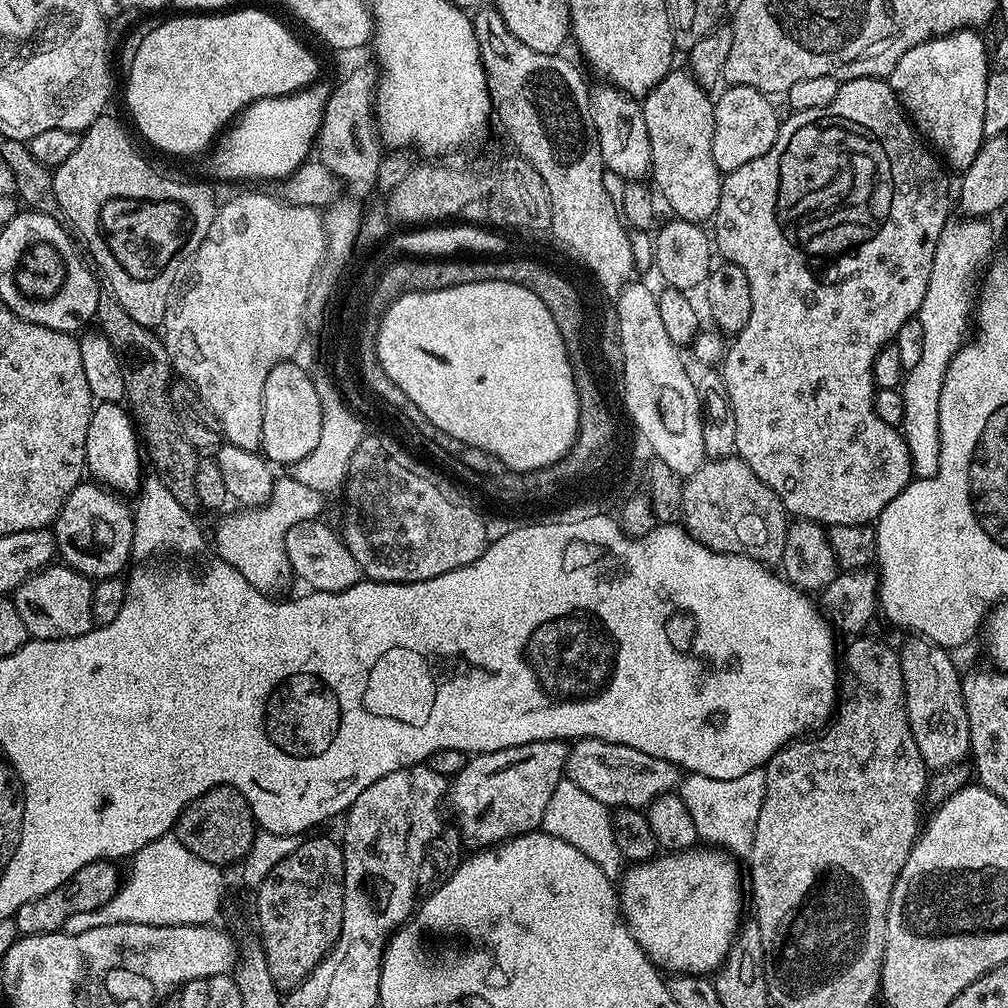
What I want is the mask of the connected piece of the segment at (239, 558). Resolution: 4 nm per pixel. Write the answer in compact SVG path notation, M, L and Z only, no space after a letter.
M289 476L280 477L273 483L271 498L266 504L259 508L238 508L236 512L226 515L216 528L216 548L215 553L220 559L227 562L228 565L238 570L240 574L255 589L258 589L264 595L277 595L277 590L286 589L291 580L294 580L294 573L289 564L289 559L286 558L285 538L286 533L291 526L298 525L299 522L310 521L317 519L322 513L323 493L309 488Z

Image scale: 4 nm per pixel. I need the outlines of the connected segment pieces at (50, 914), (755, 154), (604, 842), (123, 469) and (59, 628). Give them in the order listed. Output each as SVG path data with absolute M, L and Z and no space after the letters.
M111 860L90 862L82 866L82 870L78 870L78 874L74 874L65 884L50 890L50 894L31 900L26 906L19 908L14 919L20 935L37 936L59 932L70 914L86 914L86 910L98 910L98 906L106 906L106 902L114 898L122 883L122 872L116 868L119 867Z
M733 84L723 89L725 92L714 100L714 162L721 173L727 174L738 170L738 166L746 166L746 162L754 162L754 158L762 158L770 146L774 146L774 138L778 134L782 120L776 117L776 108L765 93L754 90L750 86Z
M565 778L558 782L554 794L550 797L550 802L546 806L546 814L542 814L540 828L554 838L562 838L562 842L570 842L577 850L582 850L602 874L606 874L609 880L616 882L621 879L620 867L626 864L625 858L619 852L619 848L614 838L612 829L613 813L610 808L586 794L580 786Z
M97 403L92 410L90 430L86 430L84 462L87 475L117 494L139 493L142 483L140 456L142 458L142 440L129 409L123 403Z
M63 563L35 572L16 588L16 609L33 640L65 640L86 634L94 626L92 618L93 581Z

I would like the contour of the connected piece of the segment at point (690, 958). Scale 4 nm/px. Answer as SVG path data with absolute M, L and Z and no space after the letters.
M693 846L681 854L660 854L646 861L633 884L627 878L619 881L620 912L626 918L630 917L634 925L632 937L657 968L668 974L708 976L724 963L742 923L740 872L735 863L737 861L723 850L711 846Z

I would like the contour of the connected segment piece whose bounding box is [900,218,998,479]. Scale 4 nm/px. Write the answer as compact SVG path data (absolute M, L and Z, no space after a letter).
M986 218L959 219L949 219L939 234L930 283L916 315L922 324L922 360L905 373L900 387L906 407L900 430L910 450L913 473L919 479L928 479L937 472L940 457L938 399L942 382L950 362L967 339L968 324L970 330L976 304L975 273L978 271L978 276L983 269L998 240L994 221Z

